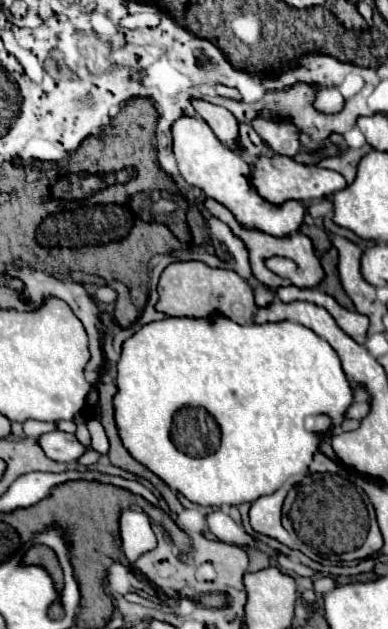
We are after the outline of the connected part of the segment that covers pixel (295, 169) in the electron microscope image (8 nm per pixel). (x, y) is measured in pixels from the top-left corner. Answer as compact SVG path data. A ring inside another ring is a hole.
M277 153L259 155L259 159L255 161L255 167L249 175L249 181L263 199L267 199L269 203L275 203L275 205L281 205L289 199L309 203L309 201L329 197L331 193L347 187L343 175L339 175L337 171L329 171L319 165L301 165L301 163L293 161L291 157L281 157Z

